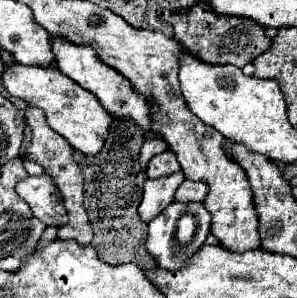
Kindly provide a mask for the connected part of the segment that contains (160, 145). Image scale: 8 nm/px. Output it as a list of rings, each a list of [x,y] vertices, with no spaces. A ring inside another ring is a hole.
[[[154,136],[154,138],[146,140],[146,142],[142,144],[142,152],[140,152],[140,164],[142,164],[142,168],[146,168],[148,160],[150,160],[154,154],[164,152],[166,148],[168,148],[168,144],[166,144],[166,140],[162,140],[160,136]]]

